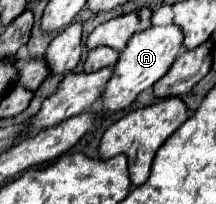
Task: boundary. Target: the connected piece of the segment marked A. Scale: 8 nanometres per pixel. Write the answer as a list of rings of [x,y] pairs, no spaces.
[[[168,24],[168,26],[152,26],[148,30],[142,30],[138,34],[134,34],[126,48],[120,52],[120,58],[112,70],[112,76],[102,92],[100,104],[96,106],[96,114],[100,118],[106,118],[114,112],[120,112],[124,108],[128,108],[140,92],[144,92],[146,88],[152,88],[154,82],[158,82],[168,68],[172,66],[172,62],[184,52],[182,48],[182,30],[176,24]]]

